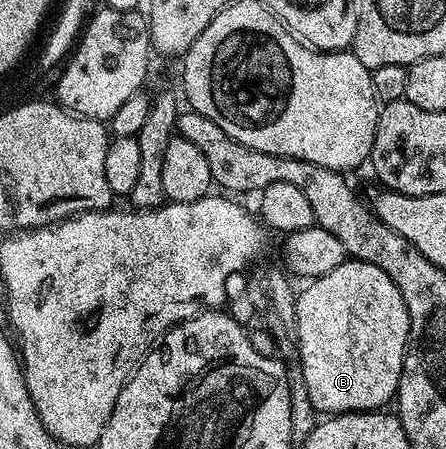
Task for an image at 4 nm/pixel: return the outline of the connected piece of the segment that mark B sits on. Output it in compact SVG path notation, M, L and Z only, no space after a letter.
M349 258L344 263L338 265L336 269L331 269L330 273L324 276L313 278L309 282L305 291L301 290L296 297L296 324L298 325L298 369L304 378L306 385L306 393L310 397L310 405L314 405L317 413L323 413L325 416L343 415L349 411L374 411L384 409L384 407L393 402L396 398L396 390L400 384L400 374L402 373L402 365L404 364L404 351L408 348L408 330L410 329L410 317L406 309L406 301L402 297L402 293L398 289L398 285L394 285L394 281L390 281L390 277L386 277L386 273L382 273L382 269L378 269L378 265L370 265L363 263L361 259Z

